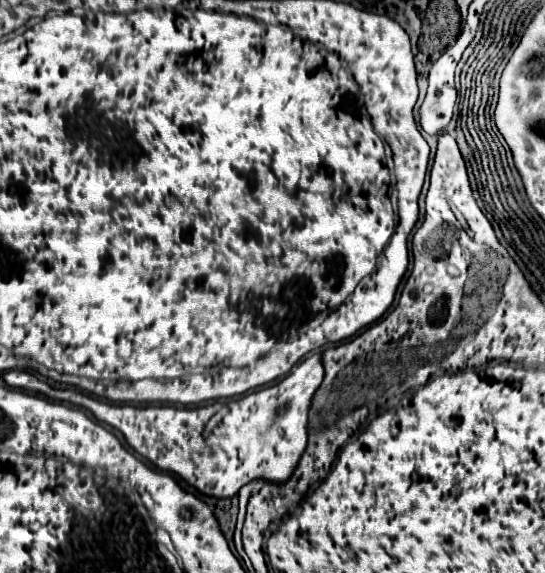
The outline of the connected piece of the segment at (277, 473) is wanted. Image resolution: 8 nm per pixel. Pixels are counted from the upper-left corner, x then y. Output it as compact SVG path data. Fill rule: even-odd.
M312 354L308 358L304 358L302 362L298 362L290 374L280 380L274 386L262 388L258 392L250 392L240 400L230 400L226 402L226 414L224 420L220 420L212 430L208 428L210 420L214 418L214 414L218 412L220 404L212 404L200 410L186 410L186 408L168 408L168 406L148 406L148 408L136 408L136 406L116 406L116 404L108 404L102 400L96 400L88 394L82 394L80 390L68 388L68 390L60 390L60 388L52 388L46 382L38 380L36 376L24 372L24 370L10 370L4 374L4 380L8 386L12 388L24 388L24 390L32 390L32 392L40 392L52 400L60 400L60 402L70 402L74 406L82 406L86 410L90 410L98 422L104 422L116 430L120 430L126 438L126 442L146 460L150 460L152 464L156 464L158 468L166 470L166 472L174 472L176 476L180 476L186 484L190 484L192 488L196 488L198 492L212 496L212 498L232 498L238 494L238 490L254 480L262 480L262 482L278 482L284 484L292 472L298 466L300 454L304 454L304 446L308 444L308 406L312 406L312 394L320 388L320 382L324 380L324 366L322 366L322 356L320 354Z

